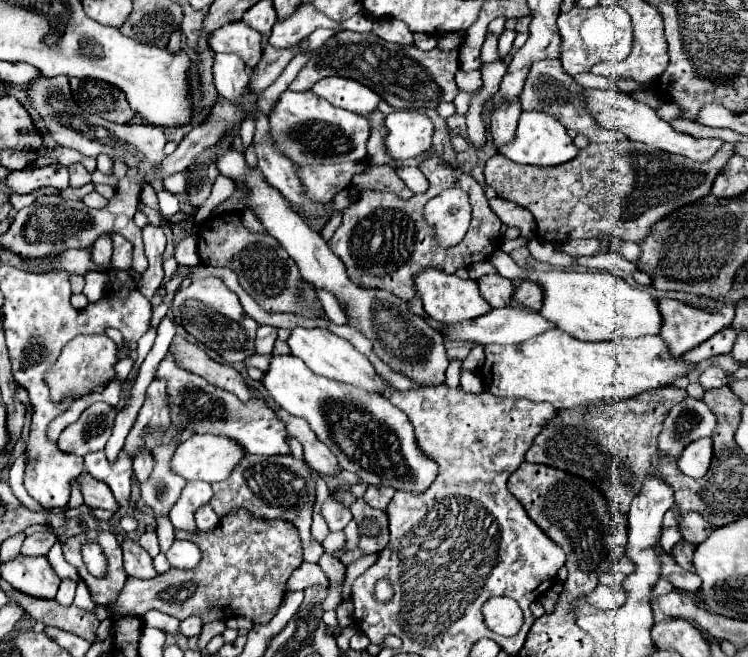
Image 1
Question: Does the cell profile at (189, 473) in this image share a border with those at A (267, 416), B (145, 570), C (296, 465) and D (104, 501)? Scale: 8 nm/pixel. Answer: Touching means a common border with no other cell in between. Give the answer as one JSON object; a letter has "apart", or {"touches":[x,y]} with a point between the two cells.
{"A":{"touches":[225,436]},"B":"apart","C":{"touches":[231,471]},"D":"apart"}

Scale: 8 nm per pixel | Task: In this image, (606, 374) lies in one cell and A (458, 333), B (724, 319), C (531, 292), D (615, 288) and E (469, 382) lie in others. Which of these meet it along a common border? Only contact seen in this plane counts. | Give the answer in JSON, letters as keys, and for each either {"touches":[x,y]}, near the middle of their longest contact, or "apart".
{"A":{"touches":[519,342]},"B":{"touches":[669,347]},"C":"apart","D":{"touches":[604,340]},"E":{"touches":[481,381]}}

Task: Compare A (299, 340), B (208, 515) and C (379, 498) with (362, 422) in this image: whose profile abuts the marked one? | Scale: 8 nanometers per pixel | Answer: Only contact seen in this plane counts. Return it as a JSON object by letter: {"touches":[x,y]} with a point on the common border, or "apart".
{"A":{"touches":[335,380]},"B":"apart","C":{"touches":[383,486]}}

